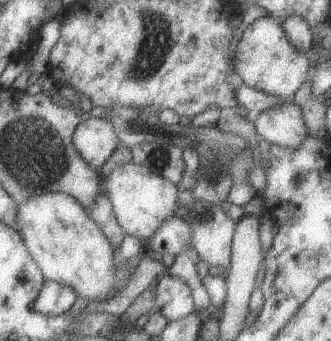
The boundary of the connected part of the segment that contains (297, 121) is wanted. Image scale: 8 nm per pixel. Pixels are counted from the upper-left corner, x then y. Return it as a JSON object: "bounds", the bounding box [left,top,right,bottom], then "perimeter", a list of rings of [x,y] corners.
{"bounds":[254,101,311,149],"perimeter":[[[293,101],[262,111],[254,123],[264,140],[288,149],[300,149],[311,136],[302,107]]]}

